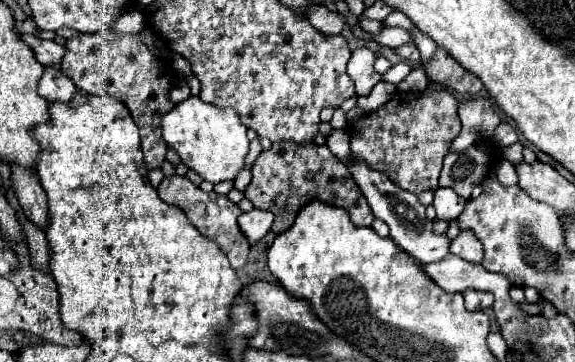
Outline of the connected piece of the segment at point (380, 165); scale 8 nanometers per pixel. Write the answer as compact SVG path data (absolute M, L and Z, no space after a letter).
M447 90L407 93L403 98L395 96L385 102L385 108L347 122L351 152L373 170L387 174L391 182L407 192L419 194L423 190L435 190L443 158L447 154L447 144L461 130L457 106L457 98Z

